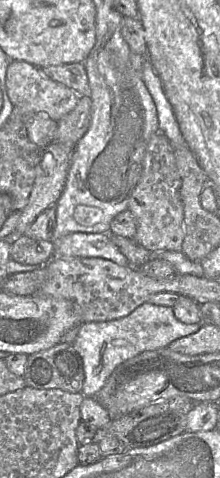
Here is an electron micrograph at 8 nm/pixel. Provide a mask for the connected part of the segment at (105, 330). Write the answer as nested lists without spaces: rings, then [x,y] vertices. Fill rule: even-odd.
[[[148,302],[141,304],[128,316],[105,322],[82,323],[78,327],[77,336],[72,343],[73,347],[82,358],[85,379],[81,393],[84,397],[95,398],[97,393],[105,385],[112,373],[126,361],[147,351],[167,348],[173,341],[196,333],[203,325],[203,316],[201,322],[195,324],[184,324],[174,315],[173,309],[167,306],[158,306]]]

